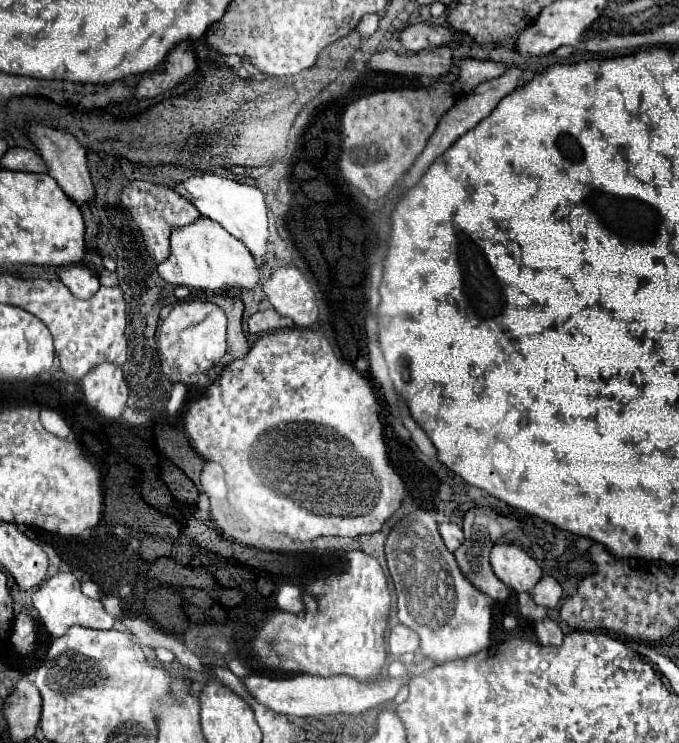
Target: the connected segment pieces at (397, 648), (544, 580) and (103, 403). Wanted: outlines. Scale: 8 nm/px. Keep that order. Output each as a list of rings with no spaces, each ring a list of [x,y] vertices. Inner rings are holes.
[[[395,625],[389,631],[389,651],[399,657],[403,653],[415,653],[419,649],[419,637],[405,625]]]
[[[545,575],[545,577],[541,577],[541,581],[531,589],[531,597],[533,597],[533,601],[537,603],[537,605],[541,605],[541,607],[545,607],[545,609],[555,609],[557,605],[559,605],[559,601],[561,601],[561,593],[563,589],[561,589],[561,585],[559,585],[559,581],[557,579],[553,579],[553,577],[549,577],[549,575]]]
[[[99,365],[81,381],[85,403],[107,423],[117,423],[125,411],[129,387],[123,371],[115,365]]]

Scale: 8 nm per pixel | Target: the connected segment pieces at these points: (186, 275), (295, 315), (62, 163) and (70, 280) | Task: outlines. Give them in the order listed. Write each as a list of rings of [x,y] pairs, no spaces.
[[[201,217],[197,223],[173,229],[171,257],[157,265],[157,273],[167,283],[219,293],[223,289],[253,289],[259,285],[259,267],[245,245],[225,231],[217,221]]]
[[[297,267],[277,269],[269,281],[263,285],[271,305],[283,317],[293,319],[301,329],[309,329],[317,321],[315,293],[311,291],[307,279]]]
[[[33,125],[31,141],[37,145],[37,149],[47,165],[47,173],[59,183],[59,187],[65,191],[65,195],[79,207],[89,205],[95,199],[95,185],[89,175],[89,169],[87,169],[85,149],[75,141],[75,137],[55,131],[55,129],[49,129],[49,127],[43,127],[43,125]]]
[[[63,267],[57,271],[59,279],[77,299],[91,299],[99,291],[99,279],[87,267]]]

